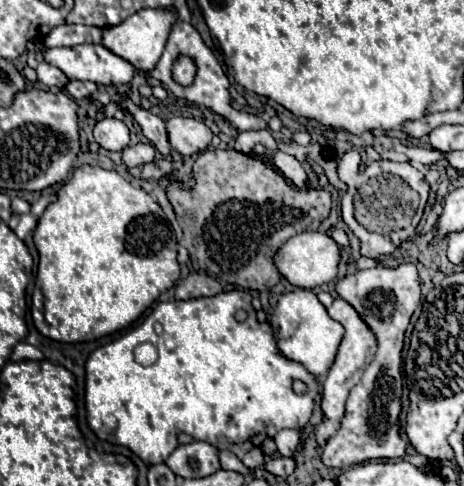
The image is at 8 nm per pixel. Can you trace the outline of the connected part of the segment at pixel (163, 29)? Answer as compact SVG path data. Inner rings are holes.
M144 8L136 14L132 14L130 18L126 18L124 22L120 22L118 26L106 26L102 28L102 46L108 48L110 52L114 52L116 56L128 60L136 70L140 72L150 72L154 70L156 62L160 60L162 52L164 52L164 44L168 40L168 32L174 24L176 16L170 10L152 10L152 8Z

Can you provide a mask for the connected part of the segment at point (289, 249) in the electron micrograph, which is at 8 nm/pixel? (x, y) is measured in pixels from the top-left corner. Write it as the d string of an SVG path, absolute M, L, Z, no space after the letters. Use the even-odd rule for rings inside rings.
M302 232L292 236L276 254L276 266L280 274L294 286L316 288L320 284L332 282L338 274L340 264L340 246L324 232Z

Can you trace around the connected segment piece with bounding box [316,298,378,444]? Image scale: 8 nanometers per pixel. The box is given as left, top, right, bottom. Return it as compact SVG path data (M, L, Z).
M336 298L332 302L332 306L328 308L328 314L338 320L344 328L346 328L346 334L344 334L344 340L340 344L340 350L336 354L336 360L334 360L334 366L328 370L328 378L324 382L324 396L322 396L322 410L326 414L326 420L324 424L320 424L316 428L316 440L320 444L324 444L338 428L340 428L340 420L344 416L344 404L346 404L346 398L350 394L350 390L360 382L366 366L374 360L374 354L376 354L376 348L378 348L378 342L376 342L376 336L374 332L366 326L366 322L360 318L360 314L342 298Z

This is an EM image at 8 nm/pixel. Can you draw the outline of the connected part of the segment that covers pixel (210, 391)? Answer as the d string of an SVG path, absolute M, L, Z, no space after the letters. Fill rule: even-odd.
M242 288L192 300L158 302L138 326L110 344L96 348L86 362L88 426L102 440L108 440L112 428L116 428L116 444L130 448L148 464L166 462L170 452L178 446L178 432L186 432L194 440L216 444L218 450L230 450L242 458L248 450L260 448L266 438L274 438L274 434L284 428L302 430L312 416L318 392L316 376L278 350L272 326L258 322L256 310L252 308L252 294ZM240 308L248 312L248 320L244 322L236 322L234 318ZM154 326L162 326L162 332ZM142 342L152 342L158 348L158 360L152 366L134 362L134 348ZM296 378L306 382L308 394L300 396L292 390Z

